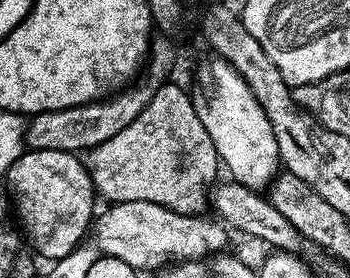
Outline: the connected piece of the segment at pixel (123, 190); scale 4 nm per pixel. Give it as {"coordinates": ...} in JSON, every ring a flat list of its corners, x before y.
{"coordinates":[[173,80,166,81,151,96,147,108,118,132,111,140,103,140,95,149,88,151,87,165,93,181,93,189,98,195,106,198,106,203,130,202,143,200,151,204,159,204,163,208,171,208,180,214,204,215,207,203,211,198,211,187,218,181,219,159,215,152,215,144,211,136,207,136,207,128,203,128,203,120,195,112,190,91,176,86]]}

